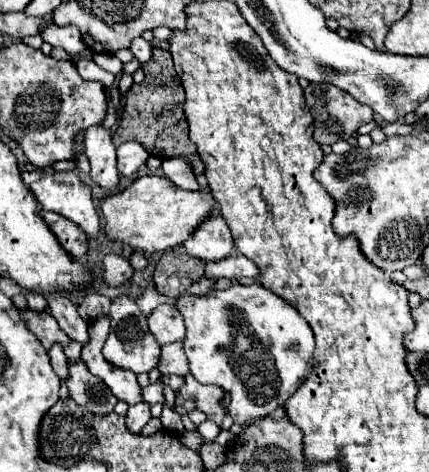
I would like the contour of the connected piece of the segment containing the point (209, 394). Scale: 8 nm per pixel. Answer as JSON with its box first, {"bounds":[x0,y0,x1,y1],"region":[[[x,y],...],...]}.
{"bounds":[179,374,225,426],"region":[[[185,374],[185,386],[179,390],[179,396],[197,400],[197,408],[205,412],[211,422],[215,422],[217,426],[223,424],[225,410],[219,404],[219,400],[223,398],[223,390],[219,386],[199,384],[195,378],[191,378],[191,374]]]}

